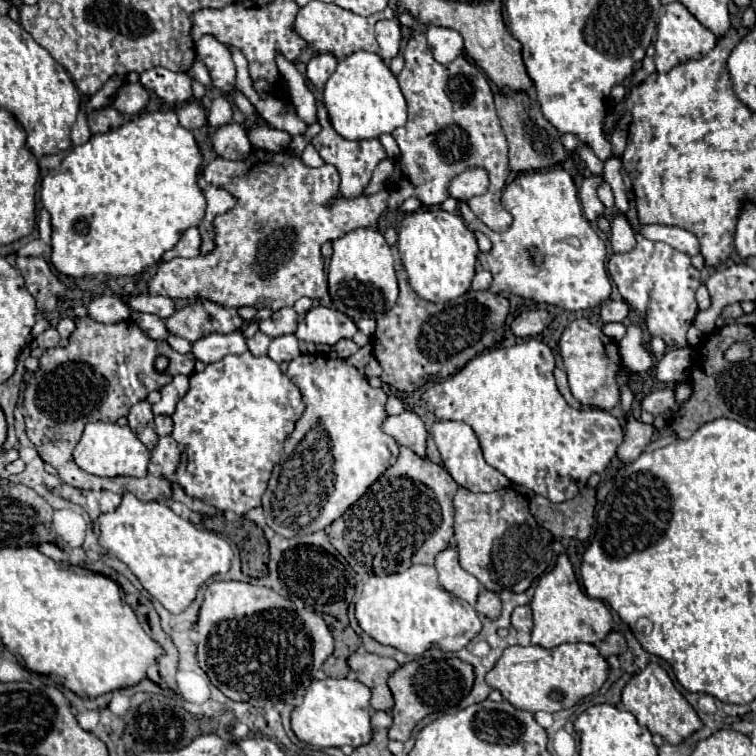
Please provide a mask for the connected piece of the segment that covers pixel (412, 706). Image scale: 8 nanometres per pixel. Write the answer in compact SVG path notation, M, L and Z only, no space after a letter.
M421 656L413 662L403 664L389 676L389 688L395 698L395 706L391 710L393 726L389 728L389 738L405 742L411 736L411 730L417 722L421 722L427 714L449 710L457 706L473 686L473 666L461 662L457 658L435 658L435 656Z

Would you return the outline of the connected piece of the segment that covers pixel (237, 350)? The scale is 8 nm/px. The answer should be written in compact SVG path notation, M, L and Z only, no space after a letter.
M231 332L231 334L209 334L205 338L199 338L193 342L191 352L195 354L197 360L211 364L227 354L243 354L247 352L247 342L241 332Z

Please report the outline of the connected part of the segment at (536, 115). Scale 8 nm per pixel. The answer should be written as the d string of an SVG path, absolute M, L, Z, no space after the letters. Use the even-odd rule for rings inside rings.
M495 92L495 106L497 106L497 116L501 120L501 128L509 142L509 168L513 172L545 170L565 162L567 152L561 144L561 134L543 116L539 102L535 98L531 98L527 92L511 92L511 94Z

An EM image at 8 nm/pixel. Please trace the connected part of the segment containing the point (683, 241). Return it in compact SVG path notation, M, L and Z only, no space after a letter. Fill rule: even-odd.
M631 200L629 202L628 218L631 221L631 226L634 231L642 234L649 240L661 240L689 256L699 254L699 240L695 234L677 228L677 226L661 226L661 224L647 224L643 225L638 221L636 204Z

